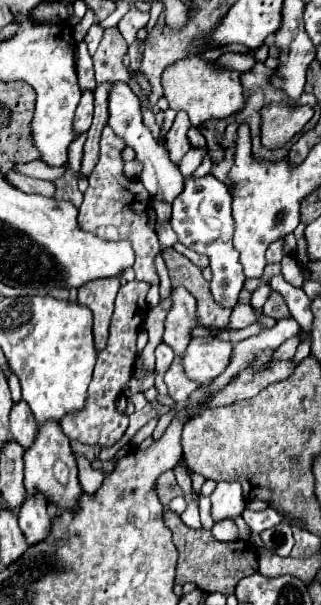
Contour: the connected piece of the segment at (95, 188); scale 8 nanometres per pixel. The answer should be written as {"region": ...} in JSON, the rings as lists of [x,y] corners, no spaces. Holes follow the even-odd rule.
{"region":[[[106,125],[102,131],[102,139],[100,139],[100,159],[98,159],[94,171],[90,173],[88,191],[86,191],[84,203],[80,207],[78,223],[84,231],[90,231],[90,233],[110,239],[110,241],[130,239],[134,253],[136,253],[136,263],[134,263],[136,279],[158,285],[154,257],[162,249],[160,249],[156,231],[148,223],[148,209],[152,205],[152,197],[148,195],[146,187],[138,179],[130,181],[124,175],[124,169],[122,169],[124,167],[124,159],[122,159],[124,149],[126,149],[126,143],[120,137],[116,137],[116,133]],[[112,147],[116,147],[116,151]]]}

